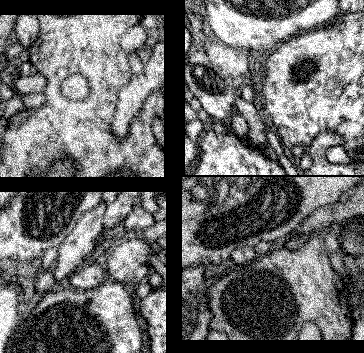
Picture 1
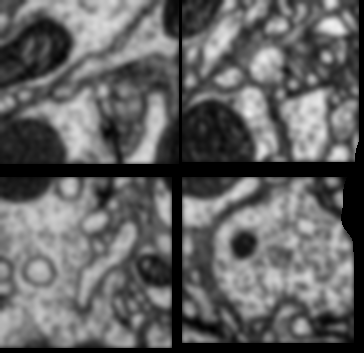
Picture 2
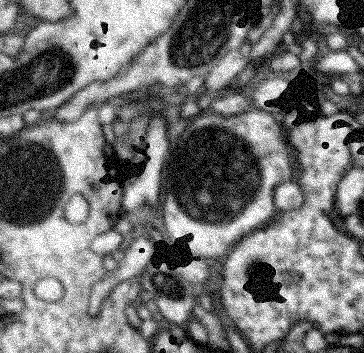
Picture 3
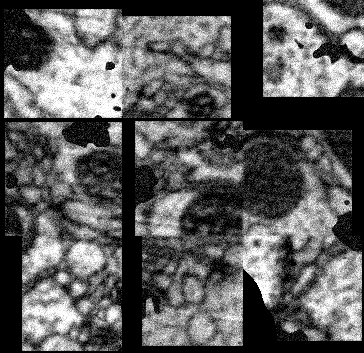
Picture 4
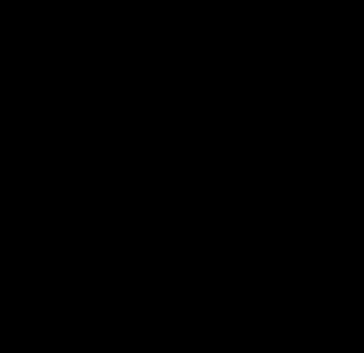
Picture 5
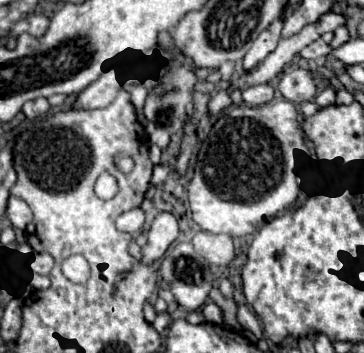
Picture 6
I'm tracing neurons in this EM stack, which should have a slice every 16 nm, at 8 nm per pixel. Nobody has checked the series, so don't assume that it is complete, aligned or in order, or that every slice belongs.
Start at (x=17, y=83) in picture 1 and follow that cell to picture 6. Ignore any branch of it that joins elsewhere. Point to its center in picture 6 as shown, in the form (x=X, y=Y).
(x=42, y=263)

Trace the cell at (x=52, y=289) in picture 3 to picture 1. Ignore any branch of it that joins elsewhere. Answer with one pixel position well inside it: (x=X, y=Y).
(x=75, y=88)

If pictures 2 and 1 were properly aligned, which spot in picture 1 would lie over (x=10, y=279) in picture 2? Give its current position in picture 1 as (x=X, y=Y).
(x=44, y=92)

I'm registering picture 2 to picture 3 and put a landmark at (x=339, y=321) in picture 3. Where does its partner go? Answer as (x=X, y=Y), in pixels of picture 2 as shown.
(x=325, y=307)

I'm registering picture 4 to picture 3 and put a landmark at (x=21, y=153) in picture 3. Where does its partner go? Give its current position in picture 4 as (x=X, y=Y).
(x=291, y=167)

